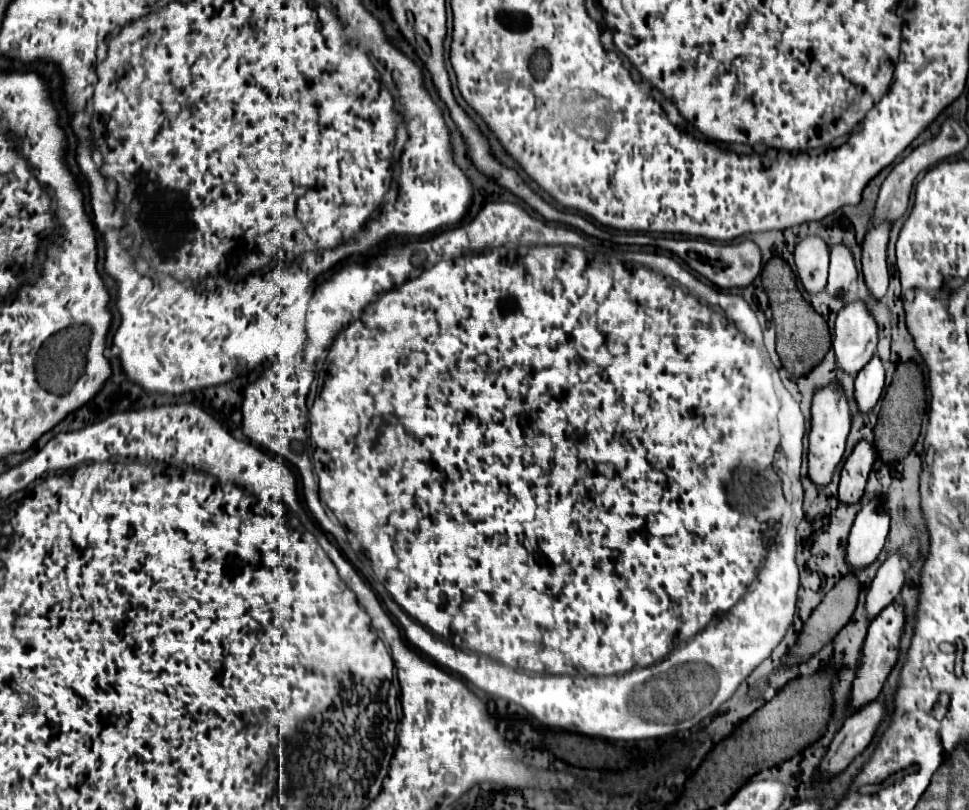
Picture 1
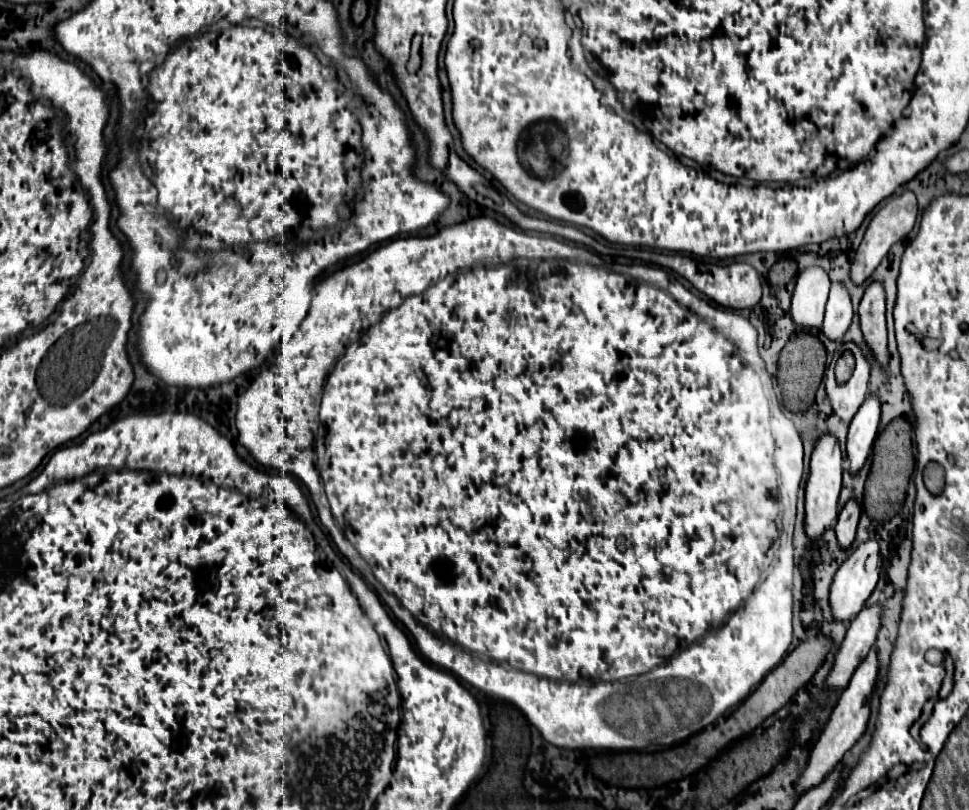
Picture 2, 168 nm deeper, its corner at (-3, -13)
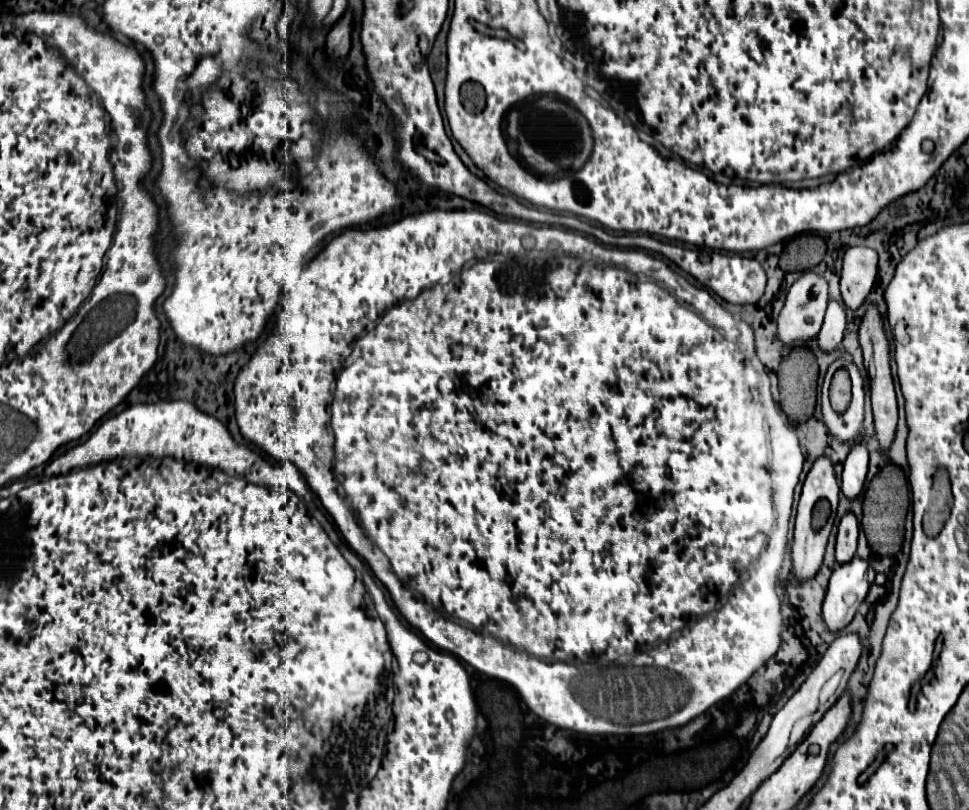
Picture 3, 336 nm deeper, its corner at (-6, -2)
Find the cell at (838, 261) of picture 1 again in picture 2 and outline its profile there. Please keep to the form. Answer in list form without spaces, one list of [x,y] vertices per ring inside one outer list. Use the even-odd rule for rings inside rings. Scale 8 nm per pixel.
[[[833,283],[825,309],[825,321],[821,325],[823,335],[829,341],[839,341],[847,333],[851,319],[853,319],[853,307],[847,289],[841,283]]]

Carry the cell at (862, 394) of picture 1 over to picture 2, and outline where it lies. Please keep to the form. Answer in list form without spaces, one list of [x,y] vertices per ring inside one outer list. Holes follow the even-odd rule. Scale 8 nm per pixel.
[[[867,395],[865,403],[859,407],[857,415],[853,417],[853,421],[849,425],[847,457],[849,457],[849,473],[851,475],[857,475],[869,457],[869,451],[877,437],[879,415],[881,415],[879,399],[873,395]]]

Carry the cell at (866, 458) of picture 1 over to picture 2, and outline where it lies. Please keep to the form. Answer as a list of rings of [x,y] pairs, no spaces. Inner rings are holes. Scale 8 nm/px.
[[[849,501],[841,509],[839,521],[835,525],[835,533],[837,533],[837,541],[839,541],[841,549],[849,549],[851,543],[855,541],[855,531],[857,531],[859,515],[861,515],[861,507],[855,501]]]

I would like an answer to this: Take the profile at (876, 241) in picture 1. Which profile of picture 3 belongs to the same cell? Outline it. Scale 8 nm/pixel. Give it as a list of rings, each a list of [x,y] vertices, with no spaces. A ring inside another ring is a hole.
[[[868,304],[862,324],[860,324],[860,346],[864,350],[864,366],[868,370],[870,378],[870,392],[872,392],[872,408],[874,408],[874,426],[876,426],[876,440],[880,442],[882,452],[888,450],[890,442],[894,440],[896,432],[896,422],[898,422],[898,408],[896,408],[896,394],[894,394],[894,382],[892,382],[892,372],[890,372],[890,348],[888,348],[888,338],[884,334],[884,324],[882,324],[882,314],[874,304]]]

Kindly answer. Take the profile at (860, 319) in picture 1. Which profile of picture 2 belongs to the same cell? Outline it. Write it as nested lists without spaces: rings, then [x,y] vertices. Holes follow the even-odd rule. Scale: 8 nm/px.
[[[841,343],[839,353],[849,351],[855,357],[855,371],[853,377],[845,383],[845,385],[837,385],[835,383],[835,363],[831,363],[827,367],[825,373],[825,391],[827,391],[827,399],[833,407],[833,413],[845,423],[849,425],[851,419],[855,417],[855,413],[859,411],[861,403],[867,397],[867,383],[869,383],[869,363],[867,359],[861,355],[861,349],[855,343]]]

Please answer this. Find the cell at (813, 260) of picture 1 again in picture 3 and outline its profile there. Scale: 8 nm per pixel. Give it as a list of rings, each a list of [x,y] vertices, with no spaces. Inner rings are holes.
[[[804,272],[792,284],[792,288],[786,296],[786,304],[784,304],[780,318],[778,318],[778,338],[790,346],[804,344],[806,340],[812,340],[822,326],[826,302],[828,302],[828,282],[824,280],[824,276],[820,276],[816,272]]]

